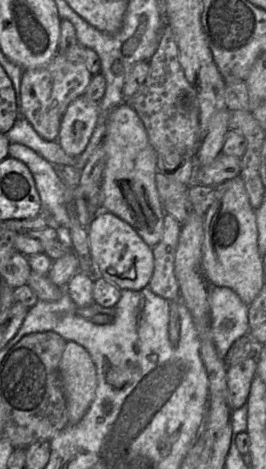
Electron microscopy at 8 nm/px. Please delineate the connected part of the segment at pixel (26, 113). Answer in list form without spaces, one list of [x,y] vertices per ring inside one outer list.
[[[76,43],[65,53],[57,52],[45,65],[23,70],[20,84],[21,113],[35,131],[47,141],[55,141],[59,134],[62,117],[77,97],[84,94],[92,74],[84,60],[84,46]]]

